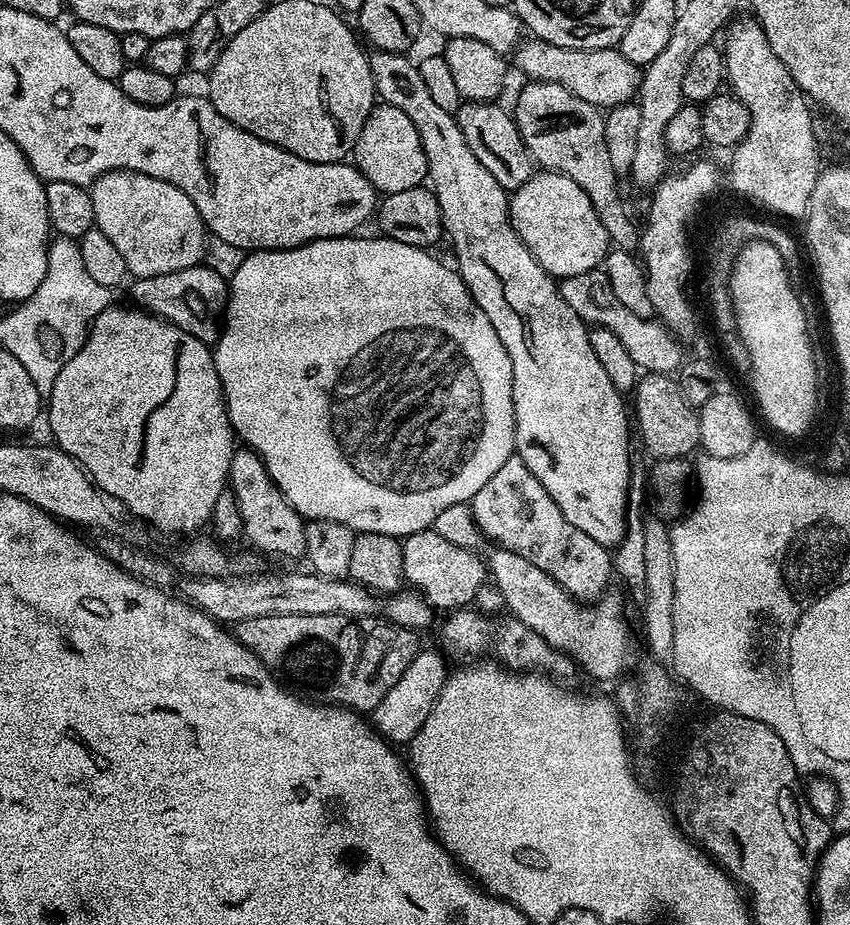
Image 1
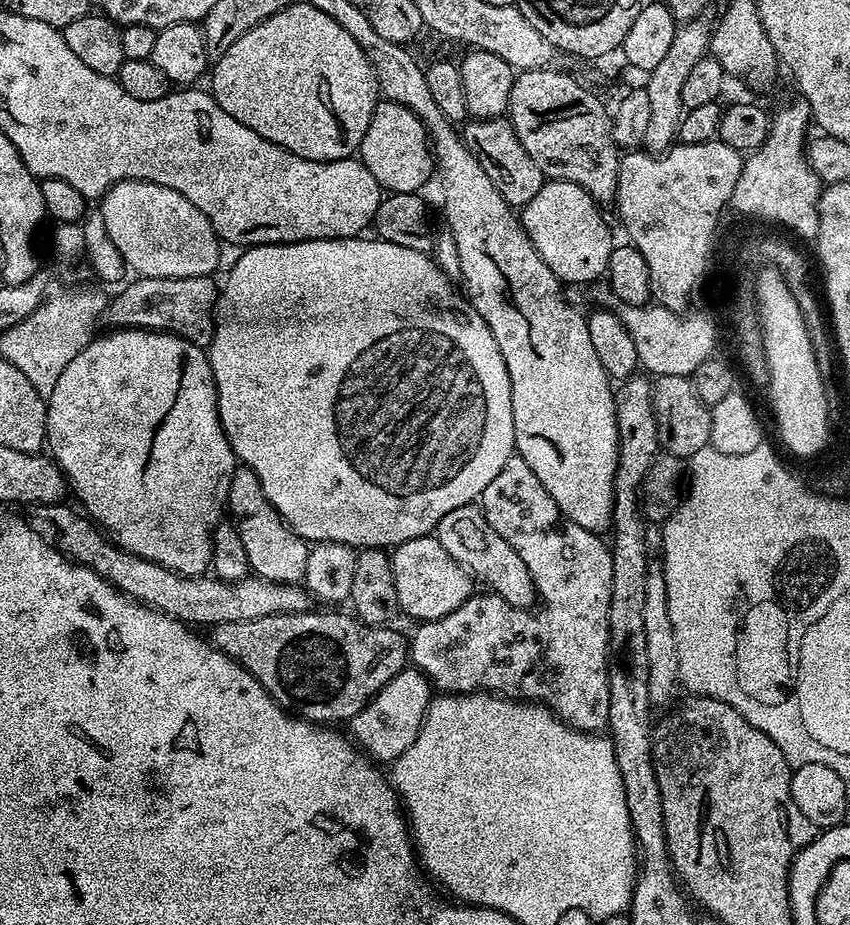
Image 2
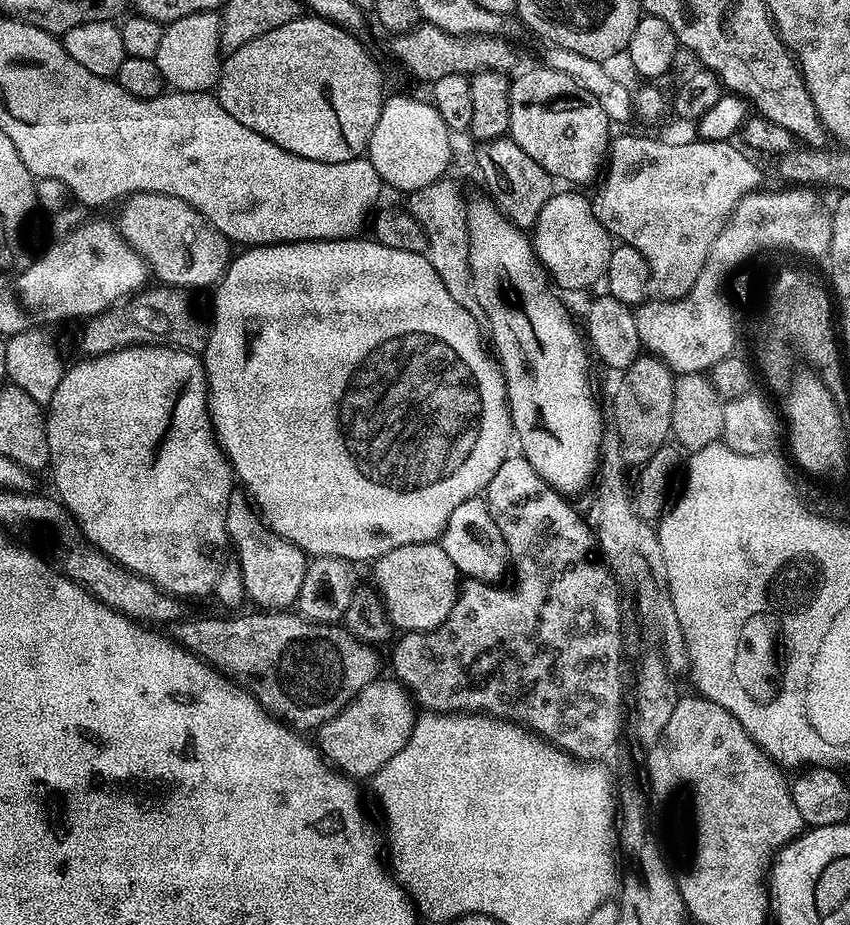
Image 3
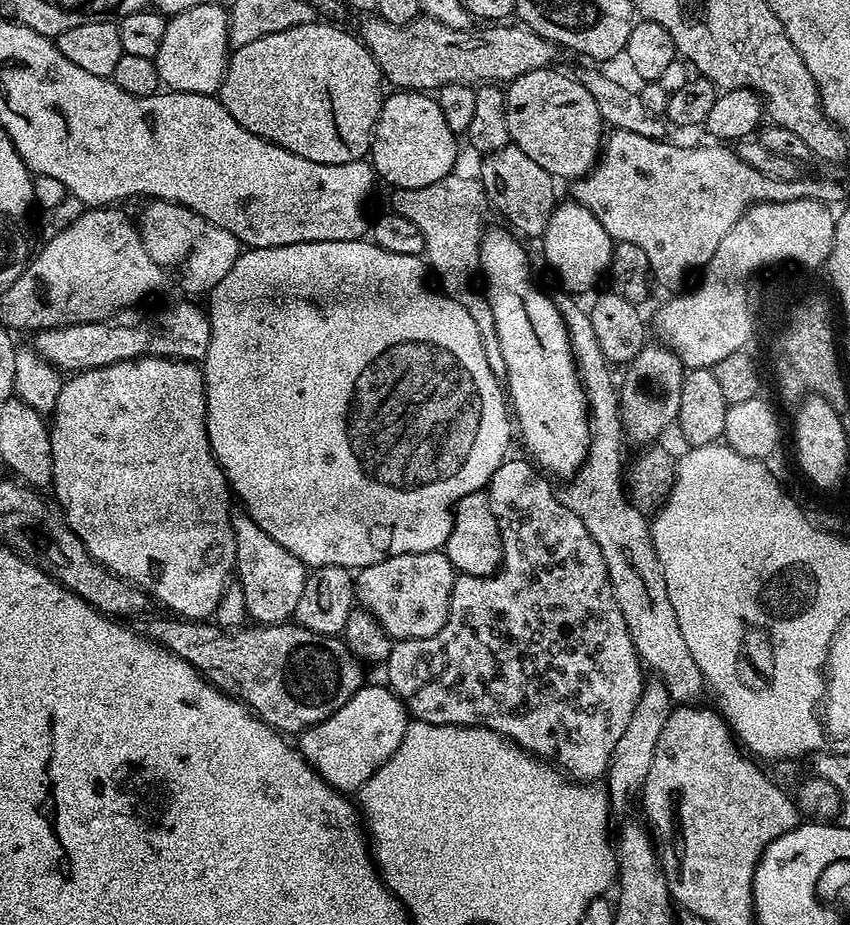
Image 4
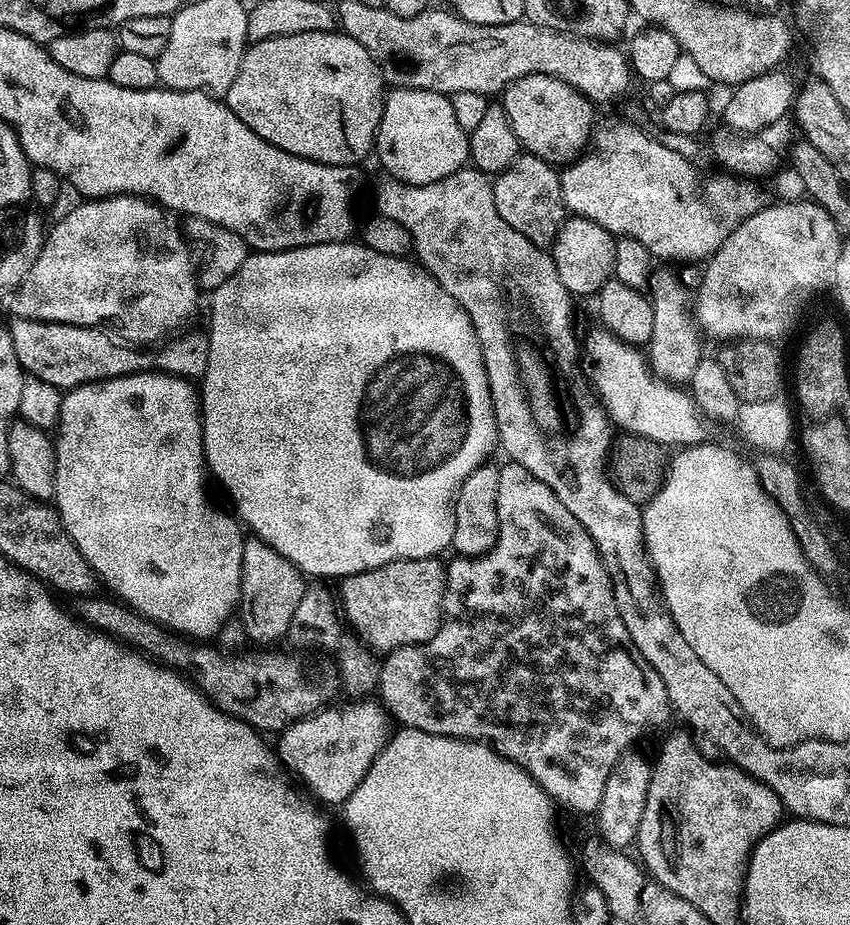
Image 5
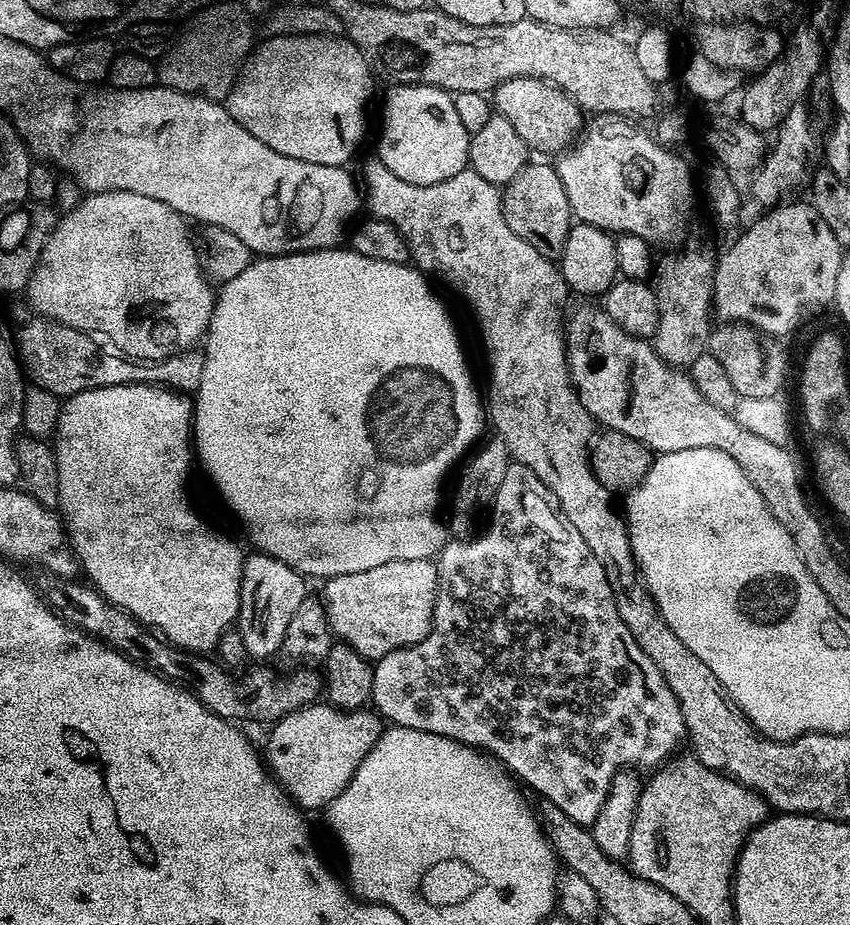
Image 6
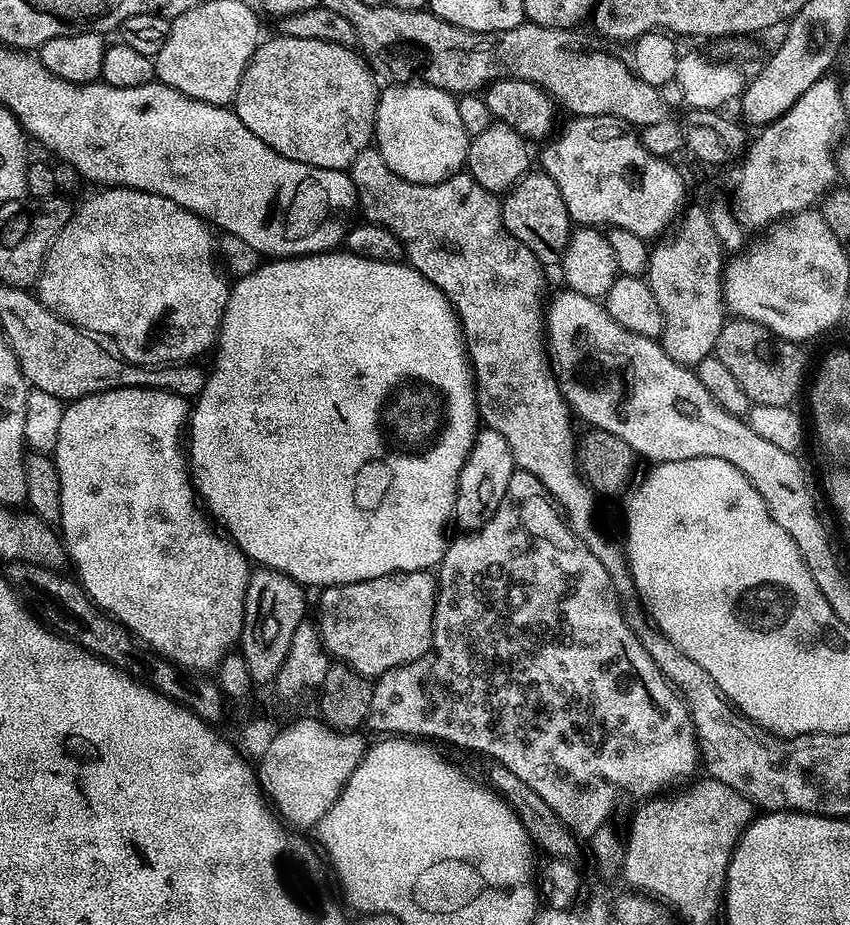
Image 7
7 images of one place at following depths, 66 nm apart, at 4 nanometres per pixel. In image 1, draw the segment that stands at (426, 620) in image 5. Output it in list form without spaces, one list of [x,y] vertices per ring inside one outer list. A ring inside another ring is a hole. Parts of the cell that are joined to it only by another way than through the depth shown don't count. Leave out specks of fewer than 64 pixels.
[[[434,530],[415,532],[403,537],[401,550],[403,579],[433,609],[460,610],[471,605],[478,590],[486,582],[485,561],[481,557],[479,560],[473,549],[454,546],[454,542],[446,542],[446,538],[442,538],[442,534]]]

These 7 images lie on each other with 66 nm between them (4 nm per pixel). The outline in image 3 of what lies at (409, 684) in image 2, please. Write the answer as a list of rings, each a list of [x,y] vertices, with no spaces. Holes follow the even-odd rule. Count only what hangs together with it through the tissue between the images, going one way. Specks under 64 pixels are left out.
[[[377,678],[368,683],[338,715],[318,729],[318,747],[345,776],[375,776],[410,738],[416,725],[417,705],[409,691],[395,678]]]

